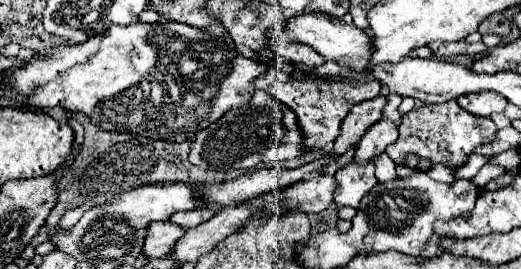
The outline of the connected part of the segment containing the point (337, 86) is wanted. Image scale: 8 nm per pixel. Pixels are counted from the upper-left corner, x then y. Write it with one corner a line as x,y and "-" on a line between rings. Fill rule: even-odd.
302,73
288,77
284,83
268,87
268,93
294,111
298,127
302,131
302,147
306,151
316,151
328,143
334,143
334,139
340,135
340,125
348,111
356,103
378,97
380,89
382,85
376,79
366,79
366,83
358,85
356,81
348,81
344,77
312,77
308,73

